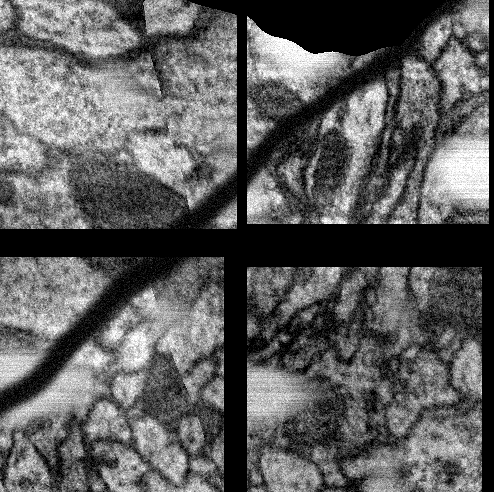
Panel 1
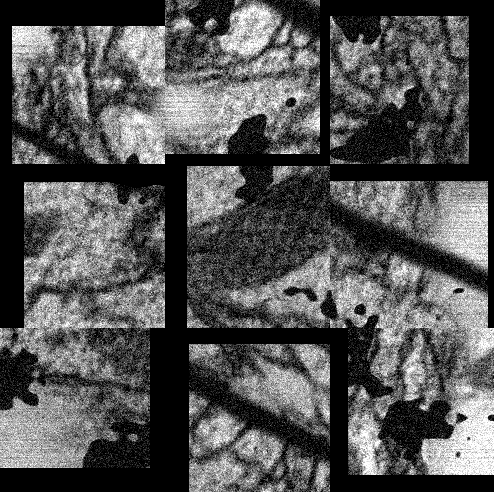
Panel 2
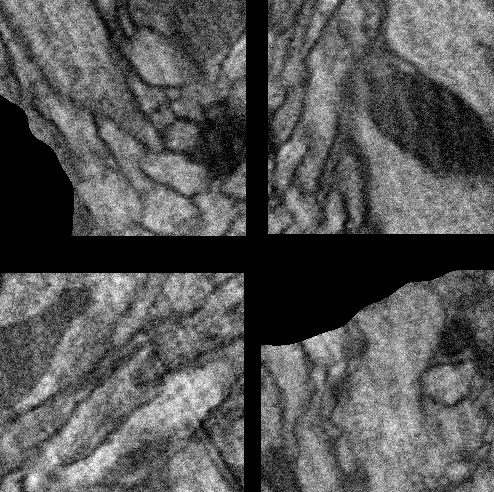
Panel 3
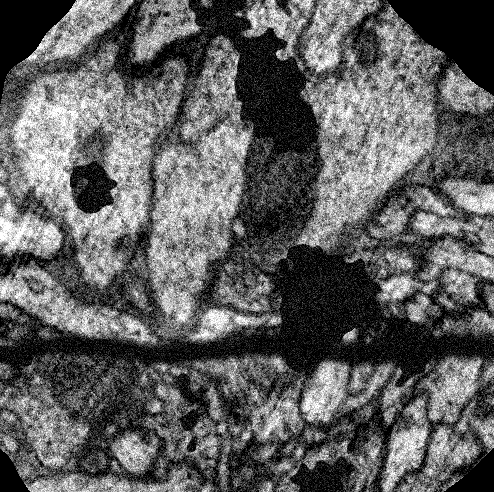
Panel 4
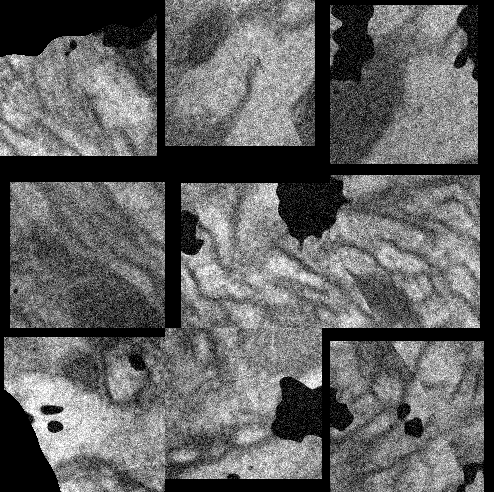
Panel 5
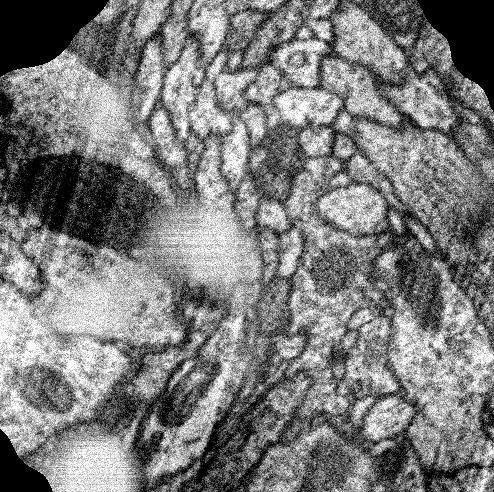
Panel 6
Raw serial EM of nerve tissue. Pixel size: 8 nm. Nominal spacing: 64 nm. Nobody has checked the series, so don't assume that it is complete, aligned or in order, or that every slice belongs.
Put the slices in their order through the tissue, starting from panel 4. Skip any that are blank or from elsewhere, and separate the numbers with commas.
4, 5, 3, 1, 6, 2

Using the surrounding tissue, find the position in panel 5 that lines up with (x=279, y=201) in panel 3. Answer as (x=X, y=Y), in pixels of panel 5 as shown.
(x=434, y=266)

